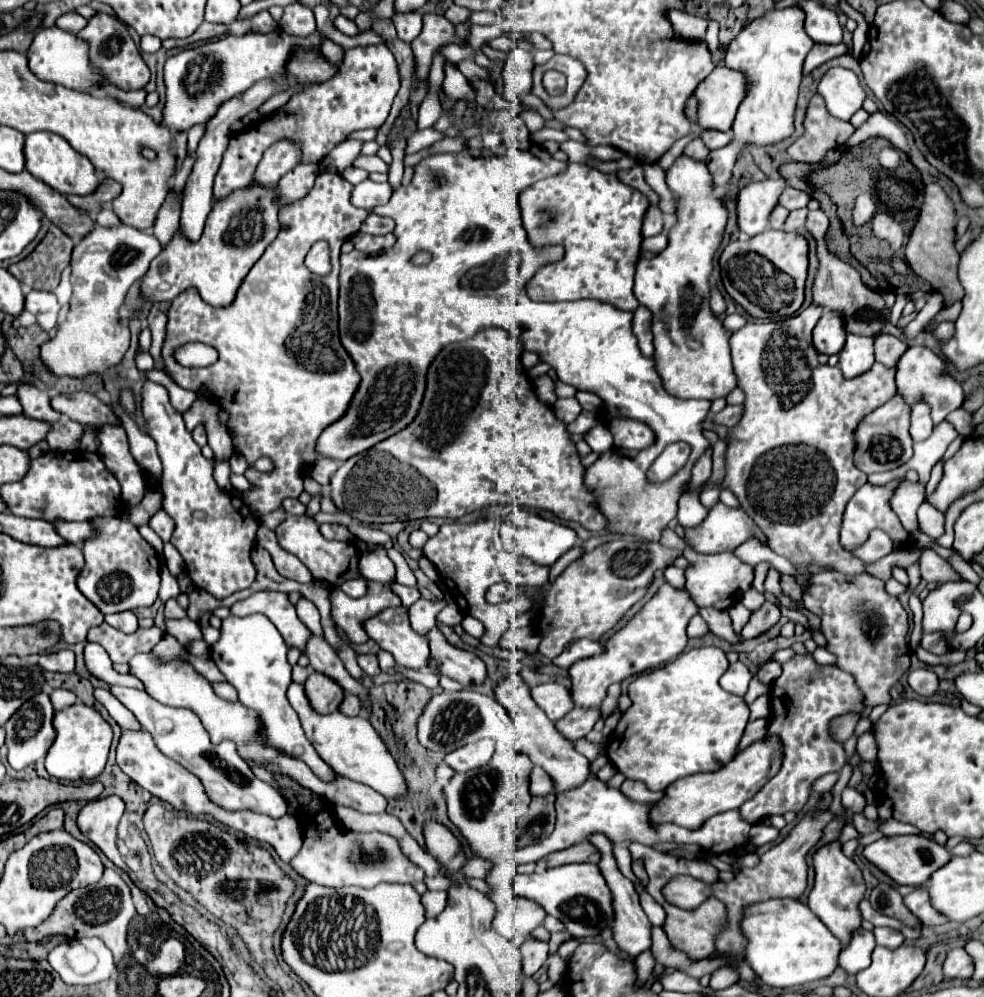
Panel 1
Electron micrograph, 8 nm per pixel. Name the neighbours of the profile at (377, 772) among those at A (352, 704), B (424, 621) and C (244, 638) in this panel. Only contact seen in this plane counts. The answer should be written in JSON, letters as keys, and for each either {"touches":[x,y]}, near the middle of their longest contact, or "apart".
{"A":{"touches":[348,715]},"B":"apart","C":{"touches":[304,732]}}

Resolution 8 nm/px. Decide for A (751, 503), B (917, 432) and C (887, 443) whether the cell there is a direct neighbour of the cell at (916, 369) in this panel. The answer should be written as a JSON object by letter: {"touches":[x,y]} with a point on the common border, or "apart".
{"A":{"touches":[895,380]},"B":{"touches":[927,408]},"C":{"touches":[904,398]}}

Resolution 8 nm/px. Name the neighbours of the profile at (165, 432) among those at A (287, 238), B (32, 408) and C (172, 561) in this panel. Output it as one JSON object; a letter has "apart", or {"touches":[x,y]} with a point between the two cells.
{"A":{"touches":[248,508]},"B":"apart","C":{"touches":[179,552]}}

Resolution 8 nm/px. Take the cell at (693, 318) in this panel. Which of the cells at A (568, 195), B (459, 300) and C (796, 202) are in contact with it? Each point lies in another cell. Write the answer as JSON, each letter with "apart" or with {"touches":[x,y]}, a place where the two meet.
{"A":{"touches":[633,283]},"B":{"touches":[671,393]},"C":"apart"}

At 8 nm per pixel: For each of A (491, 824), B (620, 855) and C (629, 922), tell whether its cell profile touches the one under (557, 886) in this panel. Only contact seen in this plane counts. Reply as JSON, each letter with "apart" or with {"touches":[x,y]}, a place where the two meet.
{"A":{"touches":[527,897]},"B":"apart","C":{"touches":[610,891]}}

